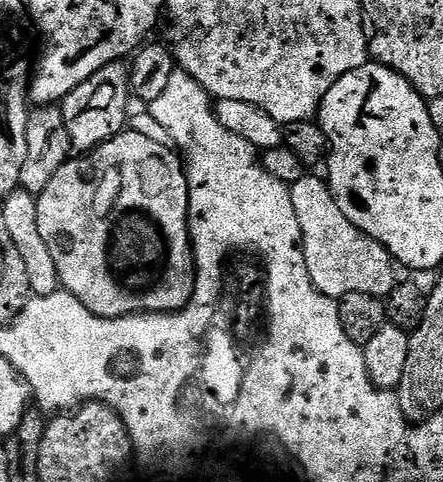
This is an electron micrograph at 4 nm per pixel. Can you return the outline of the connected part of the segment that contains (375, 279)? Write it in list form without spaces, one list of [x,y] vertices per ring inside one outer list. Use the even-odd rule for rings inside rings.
[[[307,173],[291,184],[289,192],[291,205],[295,205],[295,217],[299,217],[301,248],[313,284],[324,295],[336,300],[347,293],[388,297],[399,282],[393,256],[378,239],[364,235],[354,223],[343,217],[343,209],[339,209],[328,182],[322,176],[320,179],[313,173]]]

